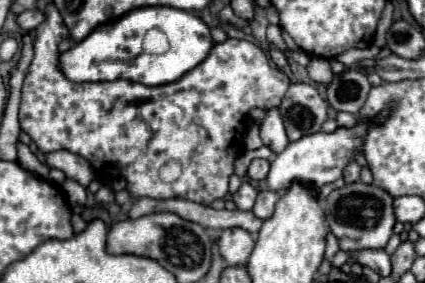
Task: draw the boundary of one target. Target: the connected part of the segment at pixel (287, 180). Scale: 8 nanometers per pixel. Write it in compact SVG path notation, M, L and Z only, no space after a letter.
M381 110L377 116L371 118L359 118L355 126L351 128L337 128L335 132L315 132L309 136L303 136L297 142L289 142L289 146L275 156L271 162L271 170L267 176L267 186L271 190L287 190L293 180L297 182L309 182L315 188L321 188L323 184L335 182L337 178L343 176L343 170L349 162L355 160L355 154L363 152L363 142L371 126L383 124L391 116L391 110Z

